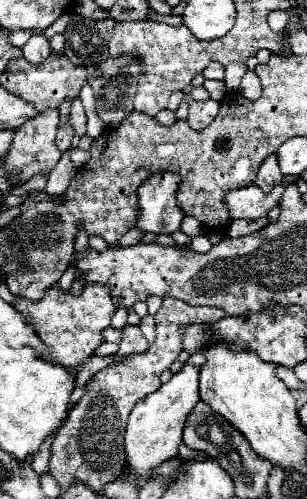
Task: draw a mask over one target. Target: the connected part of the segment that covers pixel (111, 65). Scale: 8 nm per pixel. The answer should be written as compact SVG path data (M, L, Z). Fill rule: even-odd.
M122 54L122 58L106 58L100 64L88 66L88 84L94 90L96 96L96 110L98 116L104 120L106 126L118 126L128 112L134 110L132 106L132 98L136 94L138 88L138 76L142 72L142 62L138 62L138 58L134 58L132 54Z

